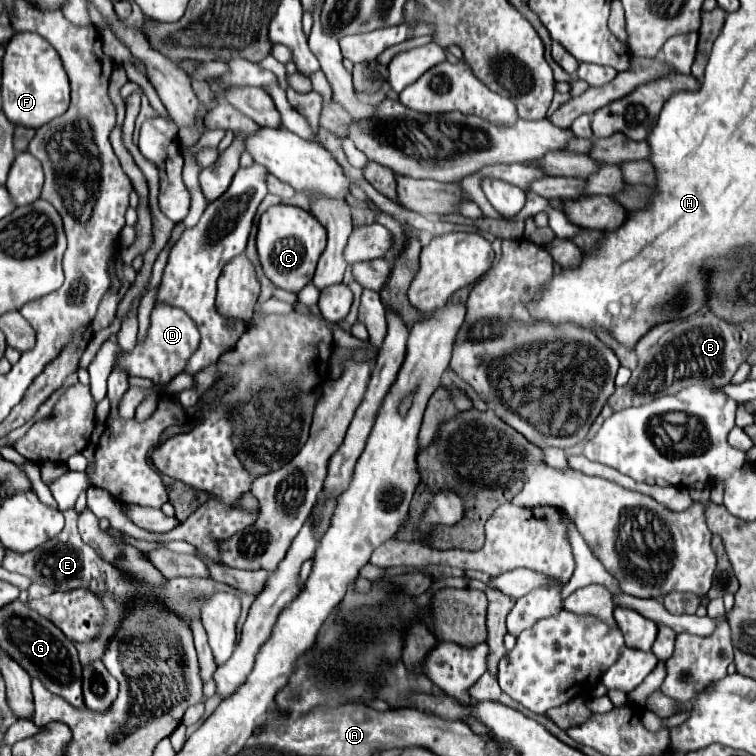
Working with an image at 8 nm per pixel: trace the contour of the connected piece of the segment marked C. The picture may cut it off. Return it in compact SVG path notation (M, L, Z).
M280 203L262 213L258 223L256 247L266 277L276 287L298 293L314 277L316 263L326 247L326 229L306 209Z

